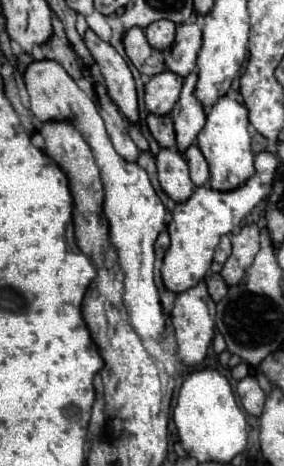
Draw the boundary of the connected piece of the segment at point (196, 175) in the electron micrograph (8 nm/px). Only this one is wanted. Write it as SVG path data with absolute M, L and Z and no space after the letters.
M193 143L185 153L185 161L189 165L189 173L191 173L191 181L199 187L199 185L205 185L209 181L209 167L207 167L207 161L203 157L203 153L199 151L199 147Z

